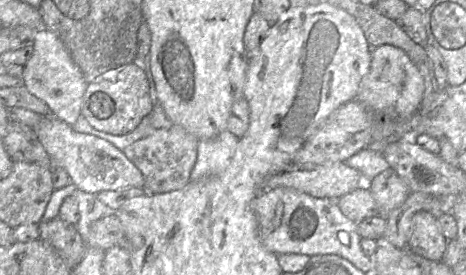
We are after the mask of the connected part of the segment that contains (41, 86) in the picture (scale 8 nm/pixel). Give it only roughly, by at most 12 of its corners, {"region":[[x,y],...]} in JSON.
{"region":[[41,28],[23,83],[69,125],[88,83],[61,39]]}

